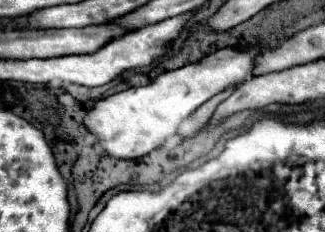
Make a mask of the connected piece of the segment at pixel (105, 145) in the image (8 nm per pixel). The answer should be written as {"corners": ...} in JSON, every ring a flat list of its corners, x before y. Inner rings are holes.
{"corners":[[223,48,207,54,195,64,163,72,155,76,147,86,127,88,123,92,97,100,83,118,83,126,91,136,95,136,95,142,101,146,105,156,119,160,137,160,163,146,167,138,175,136,179,124,211,96,247,80,251,76,253,58,257,54,259,52,239,52]]}

